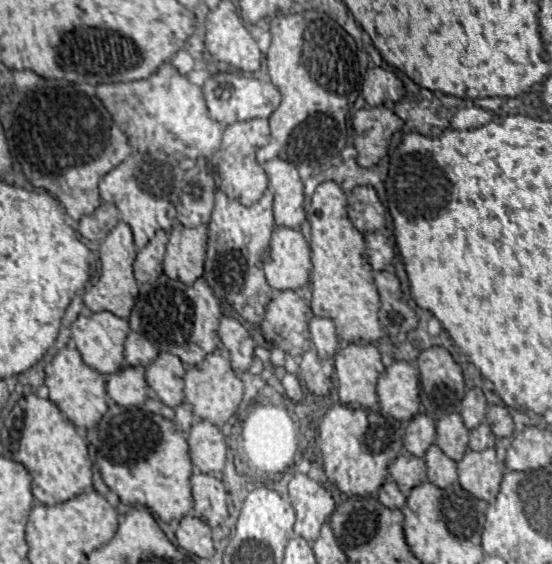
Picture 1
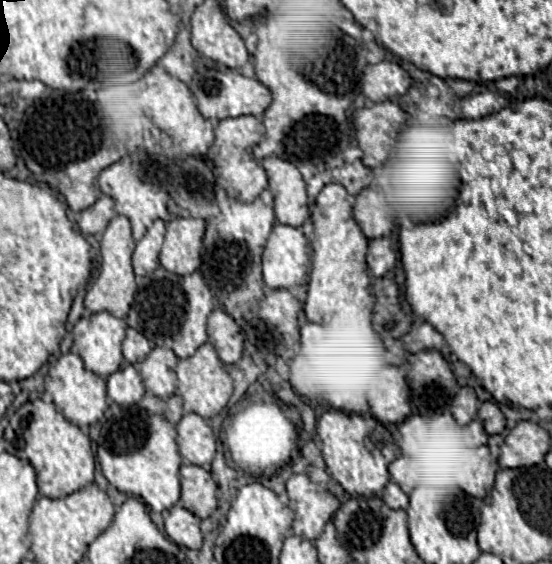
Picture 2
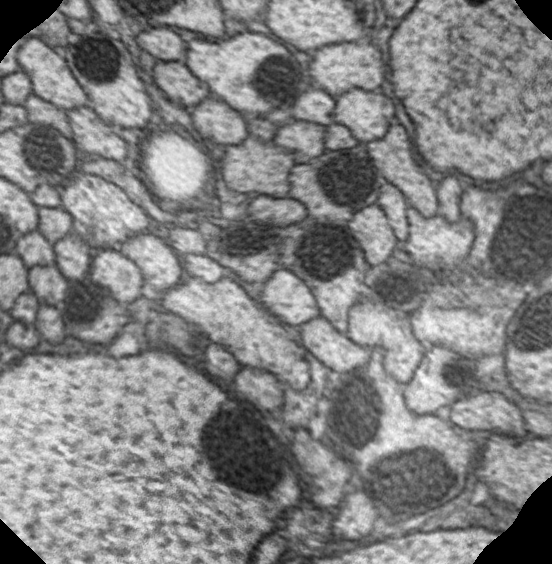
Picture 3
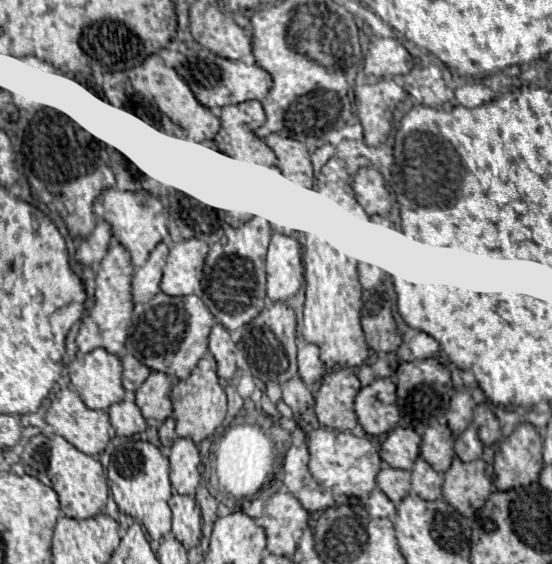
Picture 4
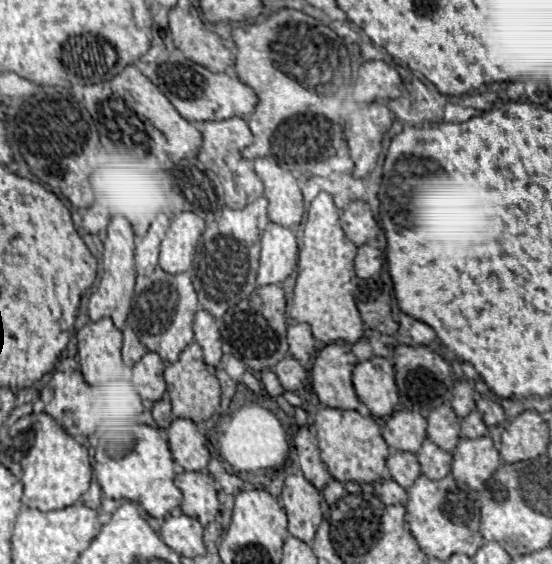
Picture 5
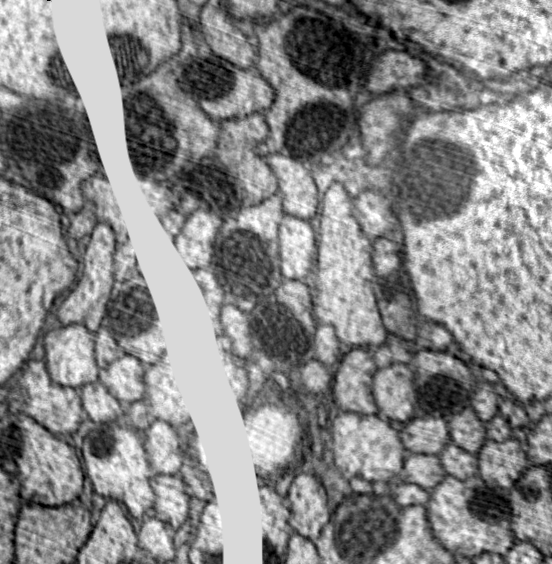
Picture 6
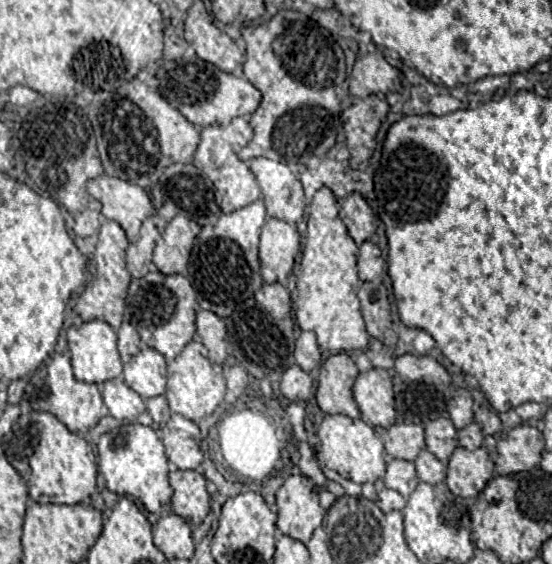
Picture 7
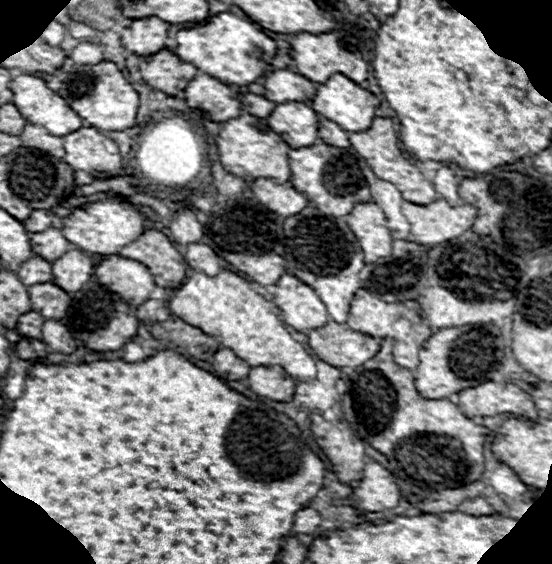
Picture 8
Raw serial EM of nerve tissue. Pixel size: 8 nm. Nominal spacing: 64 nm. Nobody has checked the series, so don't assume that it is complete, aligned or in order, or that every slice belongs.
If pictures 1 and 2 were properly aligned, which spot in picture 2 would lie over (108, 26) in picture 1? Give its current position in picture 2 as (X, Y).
(110, 32)

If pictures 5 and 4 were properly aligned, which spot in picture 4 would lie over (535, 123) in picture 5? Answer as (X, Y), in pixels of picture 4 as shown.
(547, 108)

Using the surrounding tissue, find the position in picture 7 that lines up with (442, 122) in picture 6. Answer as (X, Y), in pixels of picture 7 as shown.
(418, 128)

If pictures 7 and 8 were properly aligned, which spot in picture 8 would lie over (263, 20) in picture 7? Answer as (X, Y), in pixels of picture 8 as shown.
(485, 451)

